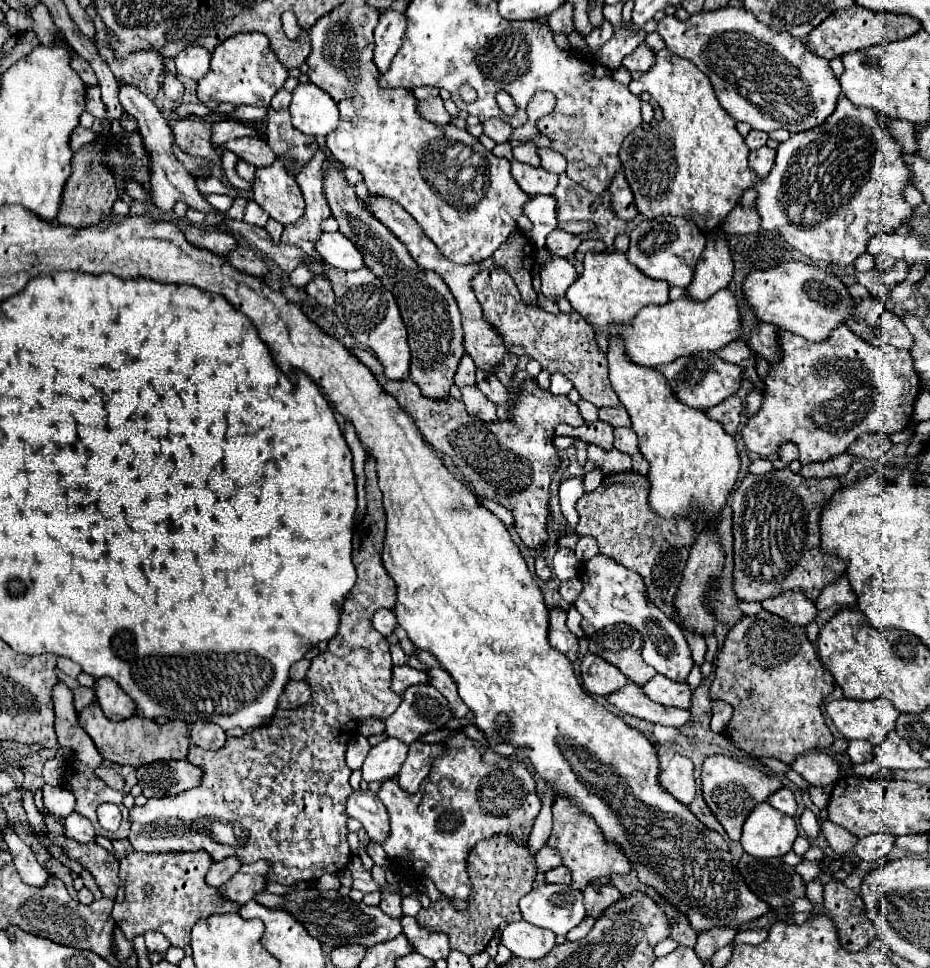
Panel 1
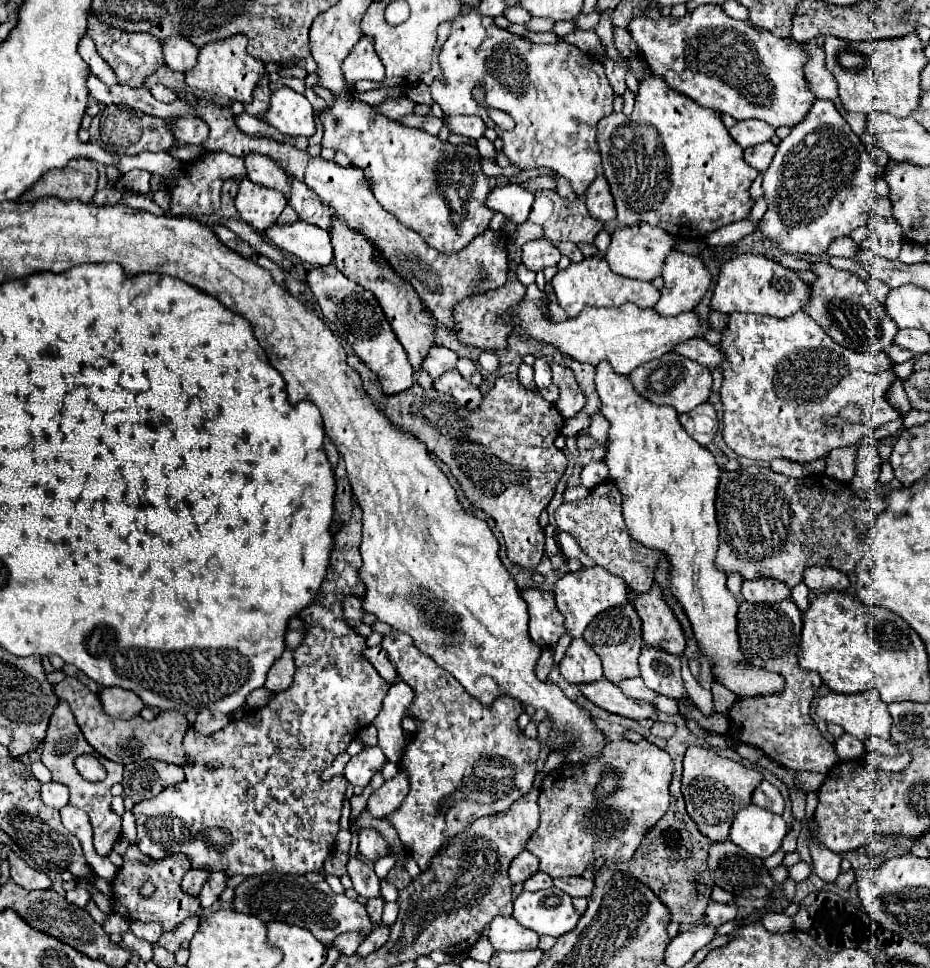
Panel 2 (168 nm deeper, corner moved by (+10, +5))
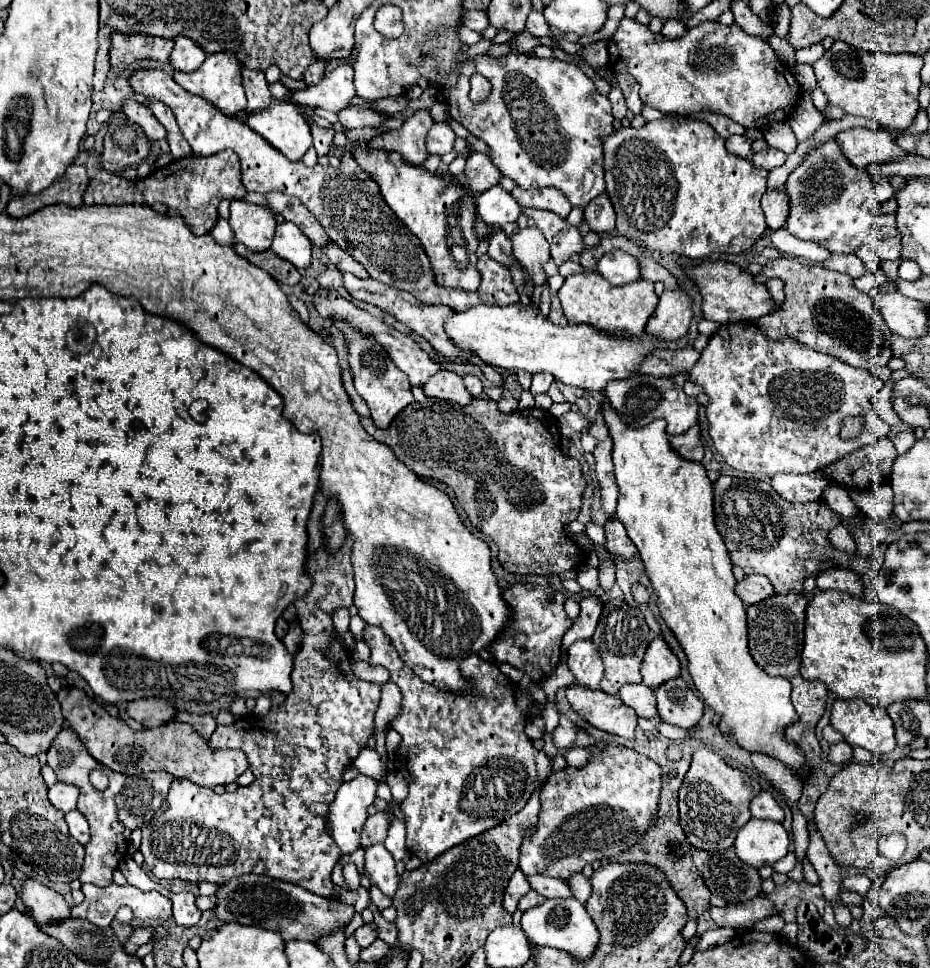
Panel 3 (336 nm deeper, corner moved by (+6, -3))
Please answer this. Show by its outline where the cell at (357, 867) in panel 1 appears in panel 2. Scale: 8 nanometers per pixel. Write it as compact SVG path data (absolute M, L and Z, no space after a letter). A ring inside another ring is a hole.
M350 856L346 870L348 870L348 876L354 884L354 890L360 896L374 898L380 894L380 878L374 874L374 868L368 862L364 862L356 856Z

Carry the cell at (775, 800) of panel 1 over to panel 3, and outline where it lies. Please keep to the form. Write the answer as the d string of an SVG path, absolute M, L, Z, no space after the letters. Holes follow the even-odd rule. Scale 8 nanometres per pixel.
M762 790L756 798L752 798L750 812L752 812L752 818L760 818L760 820L774 820L774 822L784 820L784 810L778 806L774 796L766 790Z

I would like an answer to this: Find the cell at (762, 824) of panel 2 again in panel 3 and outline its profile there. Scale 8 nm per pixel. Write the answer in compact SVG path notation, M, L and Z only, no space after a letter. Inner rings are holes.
M750 818L738 832L734 848L740 860L752 868L772 866L788 854L788 832L780 822Z

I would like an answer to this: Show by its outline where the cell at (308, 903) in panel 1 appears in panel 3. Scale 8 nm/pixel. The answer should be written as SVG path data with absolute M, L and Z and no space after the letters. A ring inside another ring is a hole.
M244 874L232 878L216 892L216 906L212 908L214 916L222 922L238 922L238 924L256 924L268 930L276 930L284 940L318 940L332 930L344 928L354 916L354 906L344 902L334 902L328 898L320 898L302 890L296 884L274 880L258 874Z

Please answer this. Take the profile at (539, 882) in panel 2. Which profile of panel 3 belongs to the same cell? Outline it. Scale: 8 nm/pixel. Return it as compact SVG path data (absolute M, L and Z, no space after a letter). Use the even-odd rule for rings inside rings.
M530 890L530 892L528 892L528 894L518 902L518 910L520 910L520 912L524 912L524 910L528 910L528 908L540 906L544 900L546 900L546 898L544 898L544 896L540 896L540 894L536 894L536 890Z

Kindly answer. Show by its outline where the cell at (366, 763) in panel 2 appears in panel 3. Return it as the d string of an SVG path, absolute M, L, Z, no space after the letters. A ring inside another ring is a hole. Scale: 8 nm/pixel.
M362 774L338 788L328 810L326 826L342 854L350 854L360 848L360 830L368 818L368 806L376 798L376 788L378 784L368 782Z

